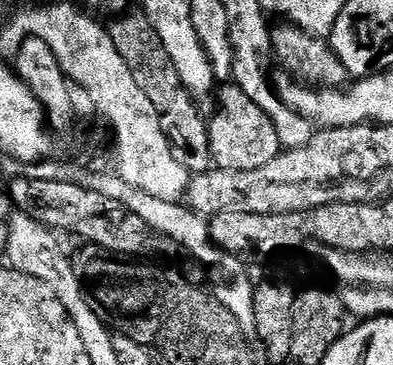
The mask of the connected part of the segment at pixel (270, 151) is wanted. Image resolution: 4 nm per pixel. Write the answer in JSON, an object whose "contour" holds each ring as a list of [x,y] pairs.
{"contour":[[[226,82],[217,89],[216,101],[218,109],[208,120],[210,129],[210,153],[214,159],[213,167],[220,170],[256,170],[272,162],[279,152],[283,151],[280,134],[276,134],[276,126],[272,126],[272,118],[240,90],[233,82]]]}

